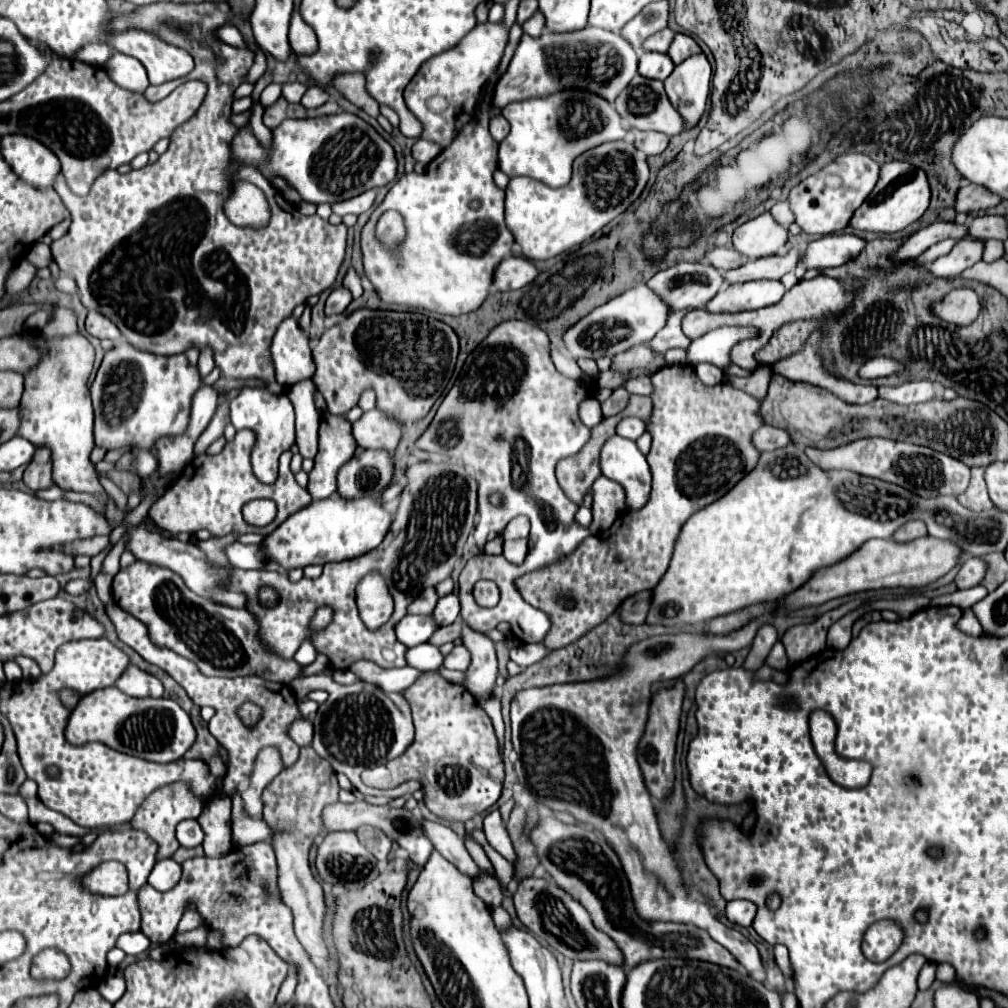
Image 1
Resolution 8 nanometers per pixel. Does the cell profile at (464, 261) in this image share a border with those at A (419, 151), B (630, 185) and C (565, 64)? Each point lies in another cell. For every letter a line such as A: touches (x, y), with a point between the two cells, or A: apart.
A: touches (434, 158)
B: touches (505, 221)
C: touches (493, 90)

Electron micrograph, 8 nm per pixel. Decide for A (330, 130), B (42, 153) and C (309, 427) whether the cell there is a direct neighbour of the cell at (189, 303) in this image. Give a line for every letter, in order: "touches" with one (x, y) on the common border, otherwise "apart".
A: touches (242, 163)
B: touches (55, 181)
C: touches (294, 413)

